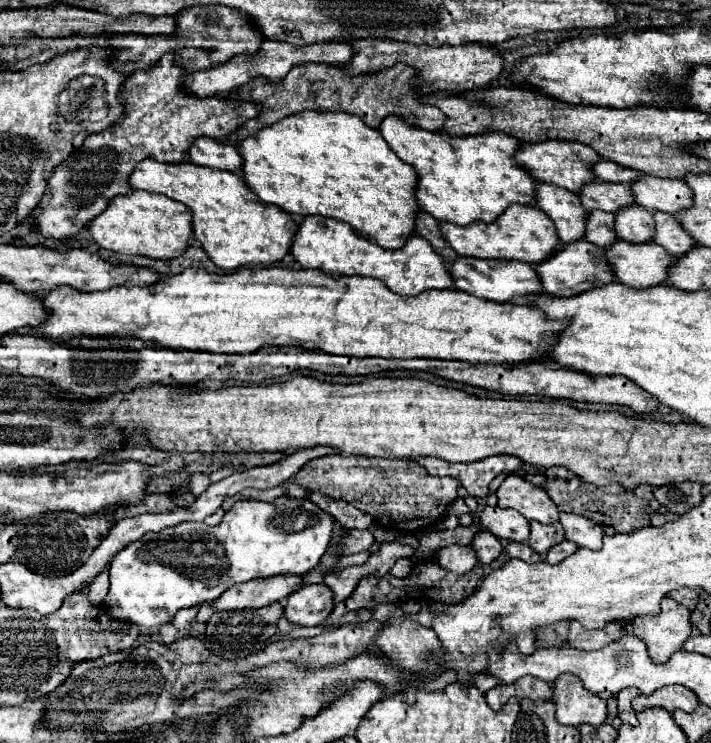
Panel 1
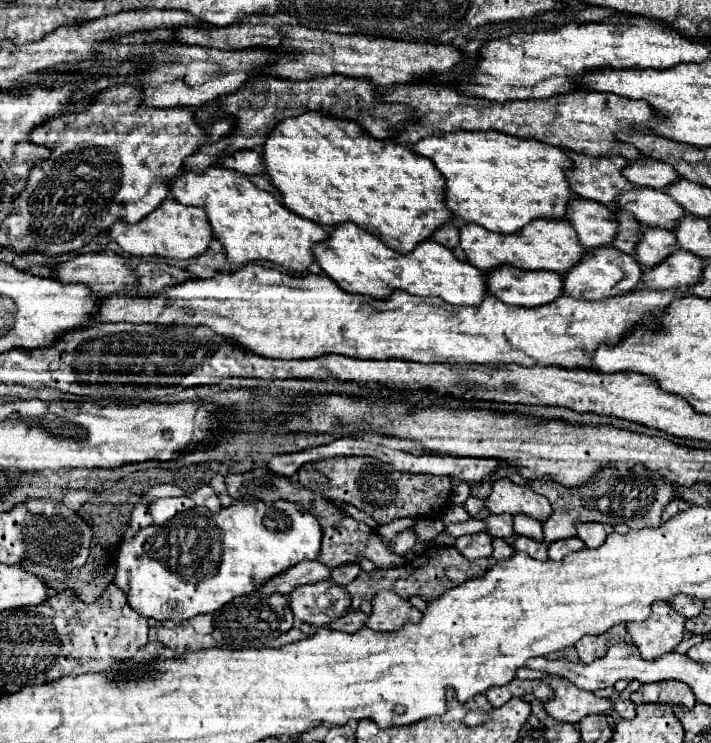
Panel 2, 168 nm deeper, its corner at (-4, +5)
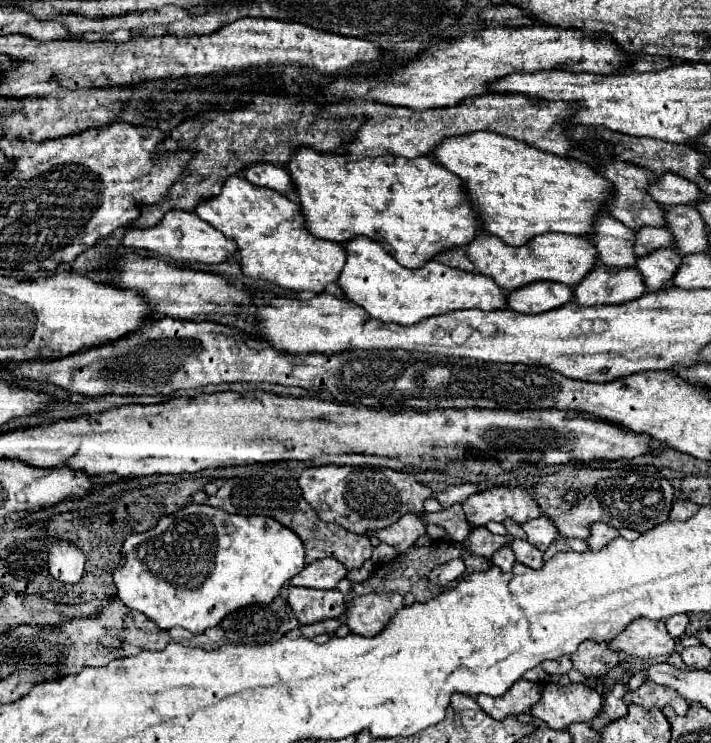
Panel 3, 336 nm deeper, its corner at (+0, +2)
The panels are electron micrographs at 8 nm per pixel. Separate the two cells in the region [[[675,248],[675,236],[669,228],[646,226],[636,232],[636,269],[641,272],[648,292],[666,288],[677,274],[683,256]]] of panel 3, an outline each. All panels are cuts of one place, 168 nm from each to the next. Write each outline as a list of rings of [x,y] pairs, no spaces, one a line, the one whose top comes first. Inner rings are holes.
[[[646,226],[636,232],[634,250],[638,258],[669,248],[676,248],[675,236],[669,228]]]
[[[660,249],[638,258],[636,269],[641,272],[648,292],[657,292],[672,282],[682,260],[676,249]]]

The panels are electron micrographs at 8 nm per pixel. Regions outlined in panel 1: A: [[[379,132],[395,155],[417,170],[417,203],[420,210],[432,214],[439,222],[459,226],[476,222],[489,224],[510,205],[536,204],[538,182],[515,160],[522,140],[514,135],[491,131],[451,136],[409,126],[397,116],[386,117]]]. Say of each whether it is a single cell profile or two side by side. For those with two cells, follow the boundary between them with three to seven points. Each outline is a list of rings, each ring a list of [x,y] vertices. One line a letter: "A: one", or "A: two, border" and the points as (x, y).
A: one

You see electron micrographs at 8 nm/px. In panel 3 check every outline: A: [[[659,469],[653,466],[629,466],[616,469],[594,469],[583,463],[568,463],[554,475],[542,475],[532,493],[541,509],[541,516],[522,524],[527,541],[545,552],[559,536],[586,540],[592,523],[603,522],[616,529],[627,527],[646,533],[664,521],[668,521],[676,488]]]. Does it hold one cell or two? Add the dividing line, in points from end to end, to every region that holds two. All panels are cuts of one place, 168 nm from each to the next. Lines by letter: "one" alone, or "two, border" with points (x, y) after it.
A: two, border (542, 514), (546, 514), (550, 518), (560, 535)

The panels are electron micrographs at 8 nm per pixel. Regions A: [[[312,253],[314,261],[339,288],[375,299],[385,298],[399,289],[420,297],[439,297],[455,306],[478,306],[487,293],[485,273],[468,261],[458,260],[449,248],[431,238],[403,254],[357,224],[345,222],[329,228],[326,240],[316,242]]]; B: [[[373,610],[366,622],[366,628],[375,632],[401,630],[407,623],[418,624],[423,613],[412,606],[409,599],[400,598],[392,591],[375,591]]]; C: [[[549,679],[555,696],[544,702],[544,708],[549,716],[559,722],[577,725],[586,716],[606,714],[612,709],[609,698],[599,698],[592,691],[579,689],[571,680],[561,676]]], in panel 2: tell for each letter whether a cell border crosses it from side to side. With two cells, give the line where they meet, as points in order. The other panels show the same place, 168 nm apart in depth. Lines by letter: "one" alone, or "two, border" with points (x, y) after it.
A: one
B: one
C: one

